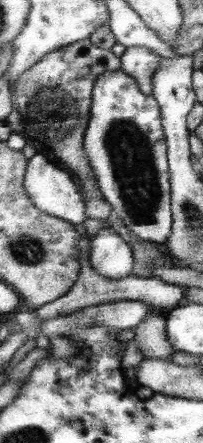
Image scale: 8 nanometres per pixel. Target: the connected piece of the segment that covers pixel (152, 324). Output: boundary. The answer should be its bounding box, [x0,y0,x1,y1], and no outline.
[131,312,174,360]

